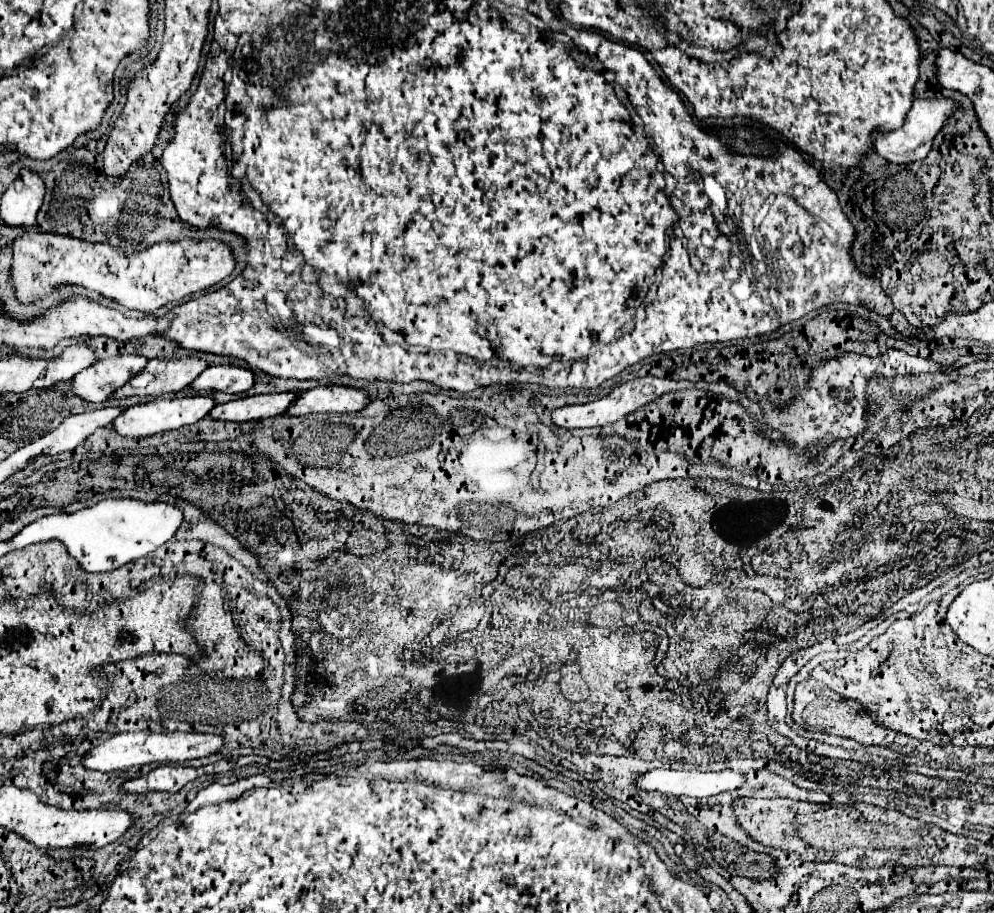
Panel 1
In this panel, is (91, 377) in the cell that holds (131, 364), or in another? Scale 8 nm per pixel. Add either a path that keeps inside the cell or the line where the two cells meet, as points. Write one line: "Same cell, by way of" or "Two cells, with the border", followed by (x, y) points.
Same cell, by way of (111, 376)

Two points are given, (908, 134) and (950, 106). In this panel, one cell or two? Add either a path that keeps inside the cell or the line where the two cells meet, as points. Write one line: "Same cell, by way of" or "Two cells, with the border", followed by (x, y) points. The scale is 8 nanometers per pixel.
Same cell, by way of (929, 117)

